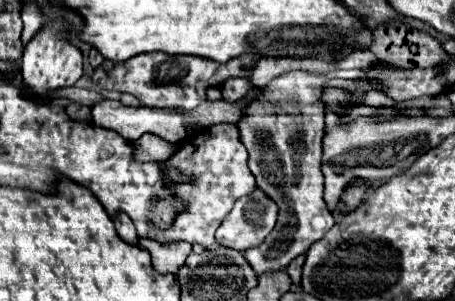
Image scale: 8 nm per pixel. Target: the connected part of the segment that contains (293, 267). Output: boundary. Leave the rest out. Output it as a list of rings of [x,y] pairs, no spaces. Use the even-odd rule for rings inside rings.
[[[301,254],[299,258],[295,258],[295,260],[285,268],[287,274],[291,276],[293,284],[299,284],[299,282],[301,282],[301,266],[303,266],[303,262],[305,262],[305,254]]]

